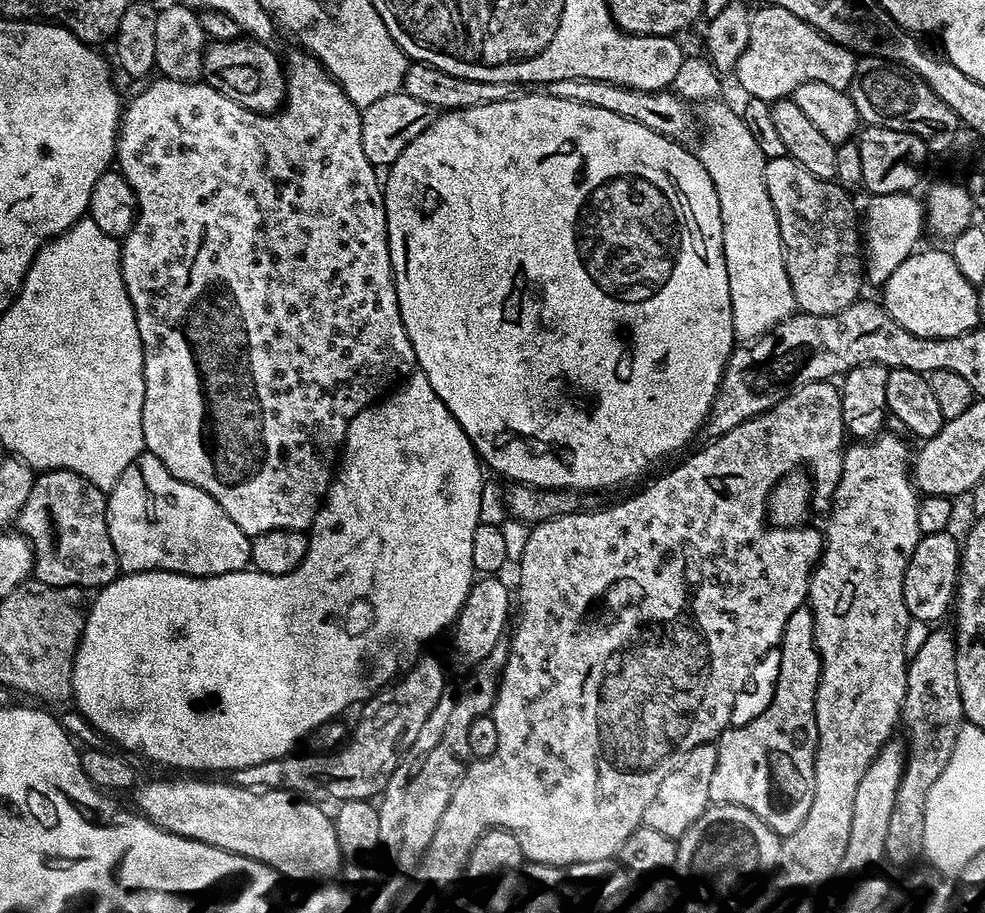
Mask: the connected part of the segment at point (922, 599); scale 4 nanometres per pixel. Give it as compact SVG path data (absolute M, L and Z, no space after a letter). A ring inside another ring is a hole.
M951 531L939 532L938 534L921 535L918 546L914 548L914 554L910 558L910 566L906 566L904 575L904 601L909 617L913 620L923 620L927 622L940 622L944 615L949 615L954 604L956 595L956 585L960 575L960 553L962 544L959 539L952 537Z

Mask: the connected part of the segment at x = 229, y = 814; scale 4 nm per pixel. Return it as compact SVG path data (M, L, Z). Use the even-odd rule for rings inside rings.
M168 774L165 780L137 783L134 791L136 800L140 803L139 811L167 832L190 836L195 840L261 860L276 869L281 877L324 882L335 877L332 875L340 868L342 853L332 825L332 816L324 813L314 801L303 800L300 797L303 795L287 788L251 788L228 778L209 778L204 774Z

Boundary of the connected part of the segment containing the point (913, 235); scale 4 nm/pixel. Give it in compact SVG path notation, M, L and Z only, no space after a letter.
M912 192L882 194L869 199L868 209L862 212L862 244L864 270L869 285L882 286L917 251L920 235L926 232L926 204Z

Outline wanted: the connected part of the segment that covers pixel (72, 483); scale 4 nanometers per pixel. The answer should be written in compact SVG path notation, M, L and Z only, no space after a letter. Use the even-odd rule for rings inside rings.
M50 468L35 477L30 496L15 520L20 535L32 543L35 579L50 586L99 590L121 571L110 542L105 489L69 468Z

